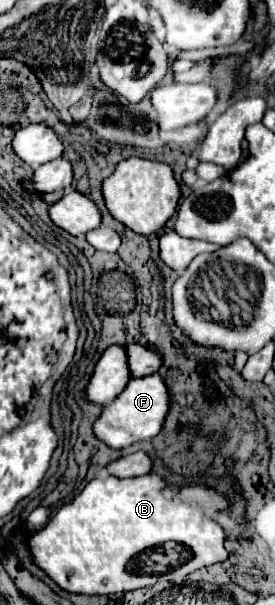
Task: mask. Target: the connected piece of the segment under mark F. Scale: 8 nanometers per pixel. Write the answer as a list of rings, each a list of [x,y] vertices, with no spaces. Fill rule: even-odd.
[[[151,374],[145,378],[131,378],[123,392],[101,412],[93,424],[93,434],[97,440],[105,442],[109,448],[127,448],[141,440],[151,440],[159,434],[165,414],[169,410],[169,394],[161,376]]]

